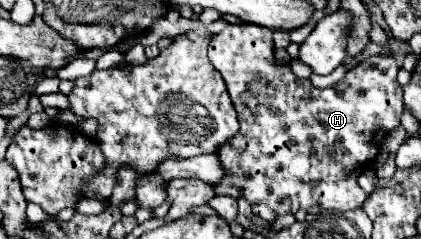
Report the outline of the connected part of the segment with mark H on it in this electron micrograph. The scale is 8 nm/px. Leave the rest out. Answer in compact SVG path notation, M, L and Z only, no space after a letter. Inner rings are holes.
M236 22L218 34L212 34L208 46L212 66L222 74L228 94L236 96L236 112L240 116L238 134L218 148L218 158L226 170L222 182L216 184L216 194L246 198L254 214L264 222L274 222L282 214L296 214L304 208L310 214L324 210L356 210L364 204L364 190L356 184L364 164L376 158L382 138L400 124L404 102L400 102L400 86L396 82L398 62L394 56L372 56L350 70L340 82L330 88L314 88L308 80L296 78L288 66L280 66L274 58L272 32L264 26Z

